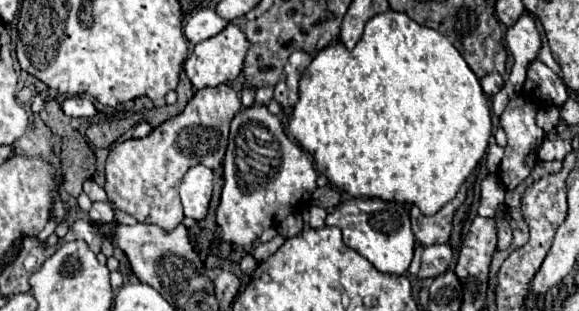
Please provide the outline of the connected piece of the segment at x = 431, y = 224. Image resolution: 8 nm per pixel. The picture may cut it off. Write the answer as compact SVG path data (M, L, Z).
M462 186L462 190L458 192L456 200L446 204L444 210L436 212L434 216L422 216L422 212L412 206L410 210L410 220L412 220L412 230L414 236L424 244L424 246L432 246L432 244L444 244L450 238L452 232L452 216L458 210L458 206L464 202L466 196L466 188Z

